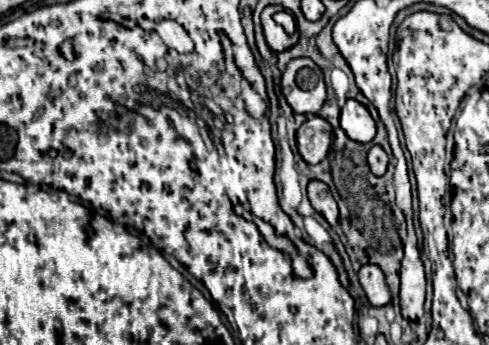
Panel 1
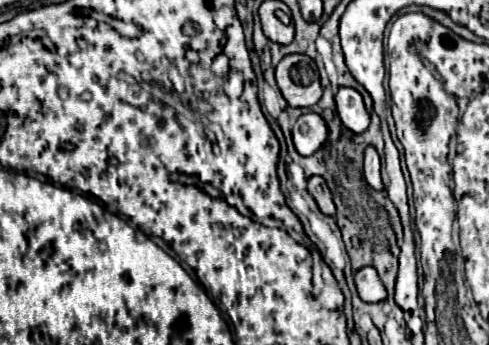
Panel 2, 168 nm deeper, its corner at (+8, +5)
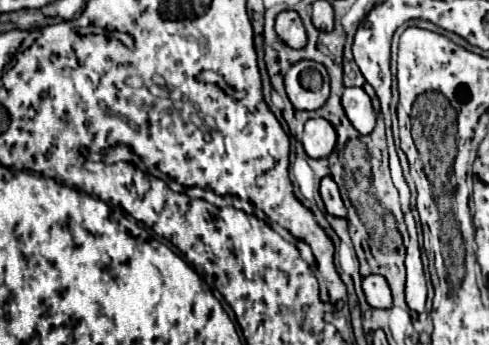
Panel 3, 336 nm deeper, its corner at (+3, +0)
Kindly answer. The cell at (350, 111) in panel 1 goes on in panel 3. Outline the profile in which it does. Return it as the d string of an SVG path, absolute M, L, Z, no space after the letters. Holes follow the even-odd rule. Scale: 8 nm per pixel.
M347 87L345 93L343 93L343 109L345 109L345 115L349 117L349 121L353 123L353 127L367 135L373 131L375 127L375 109L371 105L371 99L369 95L365 93L365 89L361 87Z

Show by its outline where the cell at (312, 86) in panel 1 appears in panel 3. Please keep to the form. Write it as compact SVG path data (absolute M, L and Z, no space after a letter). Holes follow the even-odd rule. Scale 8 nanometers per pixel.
M299 61L287 71L285 89L295 109L315 111L329 97L327 69L317 61Z

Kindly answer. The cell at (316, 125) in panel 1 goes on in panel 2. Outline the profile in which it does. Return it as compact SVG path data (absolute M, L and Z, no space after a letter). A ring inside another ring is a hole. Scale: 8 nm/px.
M314 112L302 114L296 120L294 128L292 128L294 146L296 146L298 154L302 154L302 156L314 154L324 144L326 136L328 136L326 122L318 114L314 114Z

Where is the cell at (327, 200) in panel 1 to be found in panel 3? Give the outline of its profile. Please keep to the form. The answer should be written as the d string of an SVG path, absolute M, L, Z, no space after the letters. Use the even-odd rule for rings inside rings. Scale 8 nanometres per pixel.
M323 177L323 181L321 181L321 197L323 197L323 203L325 203L329 215L347 217L347 209L345 209L345 205L343 205L339 187L337 187L337 183L333 181L333 177Z

